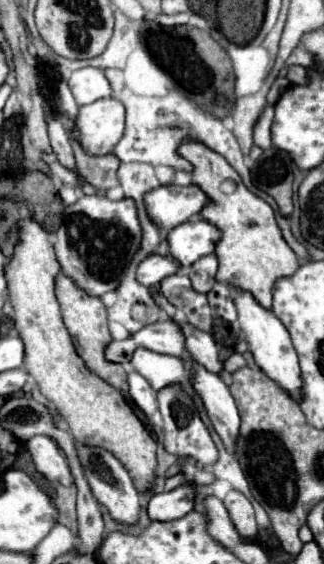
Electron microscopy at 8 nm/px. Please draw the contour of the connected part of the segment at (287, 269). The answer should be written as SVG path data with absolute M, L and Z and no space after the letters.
M185 141L179 147L179 153L195 167L193 183L211 197L211 203L203 207L201 217L221 229L221 241L215 247L215 255L219 259L217 281L239 291L249 291L261 307L271 309L275 279L293 275L299 269L299 259L283 239L271 205L251 193L243 185L239 173L219 153L211 151L203 143Z

